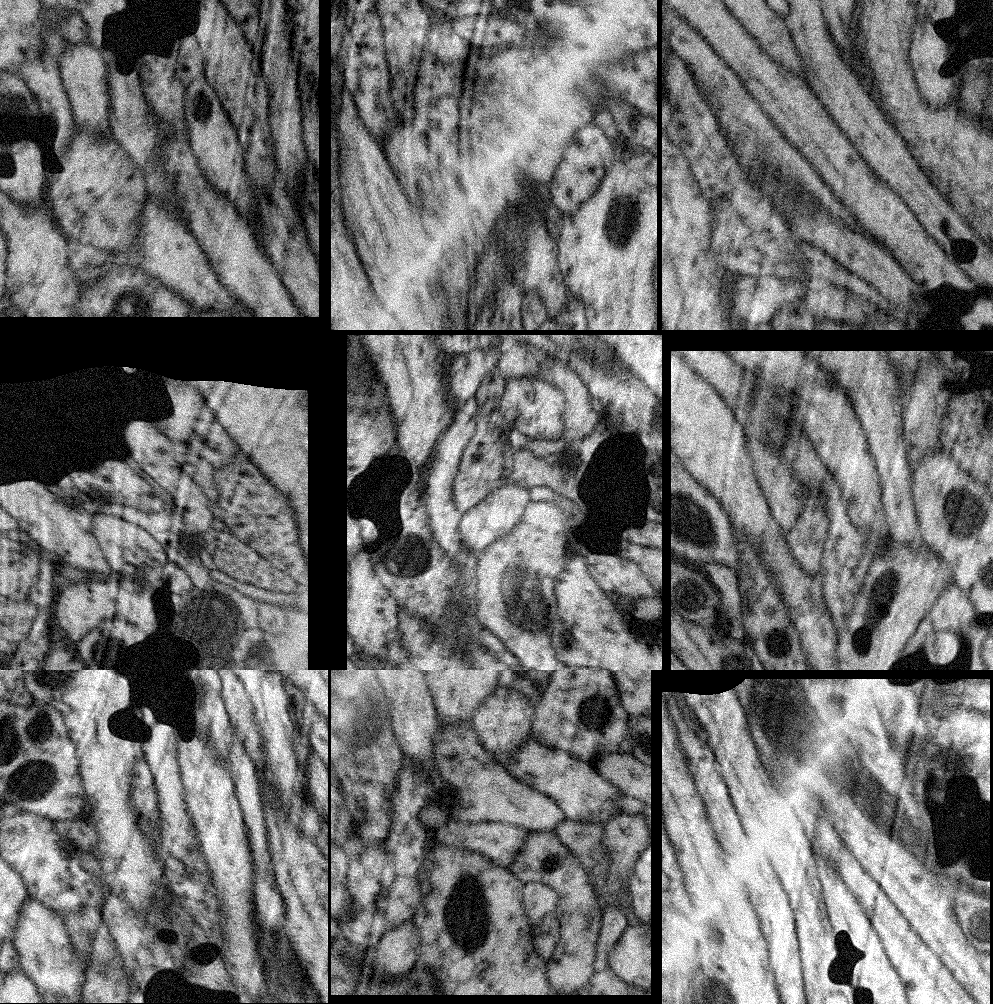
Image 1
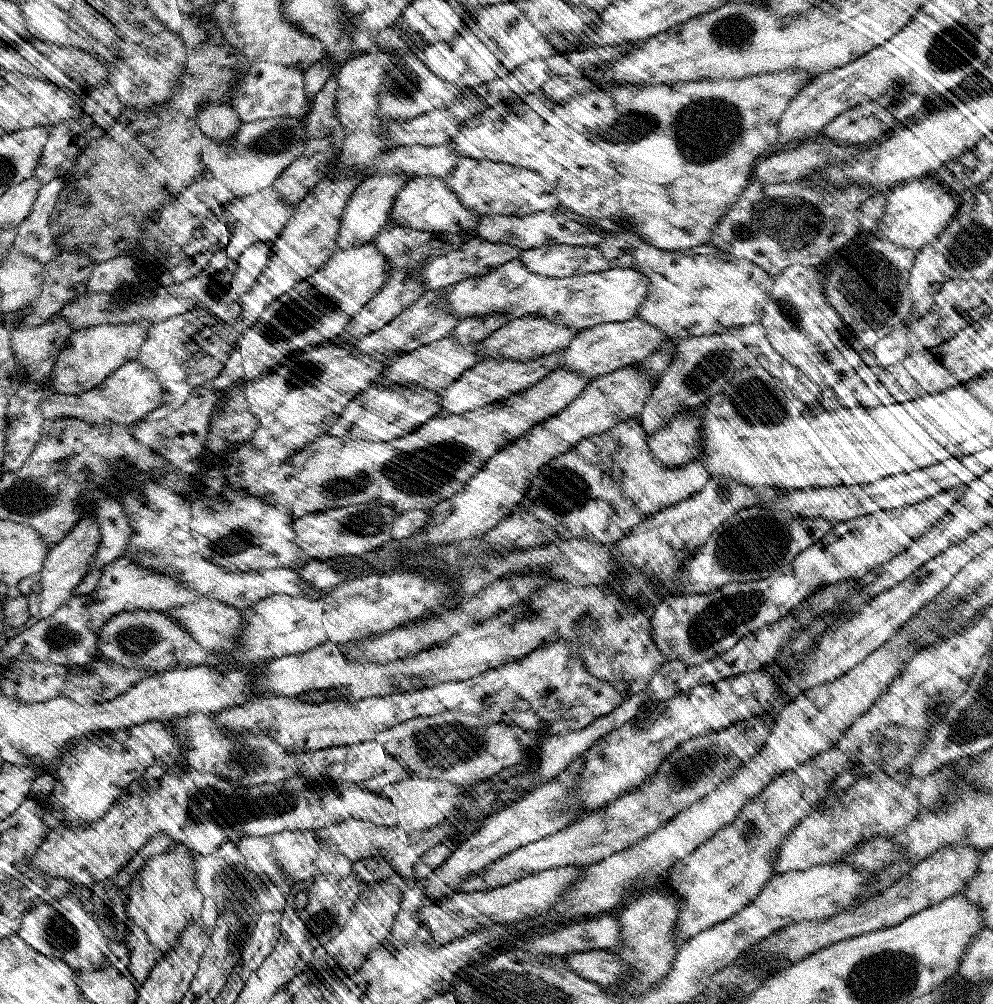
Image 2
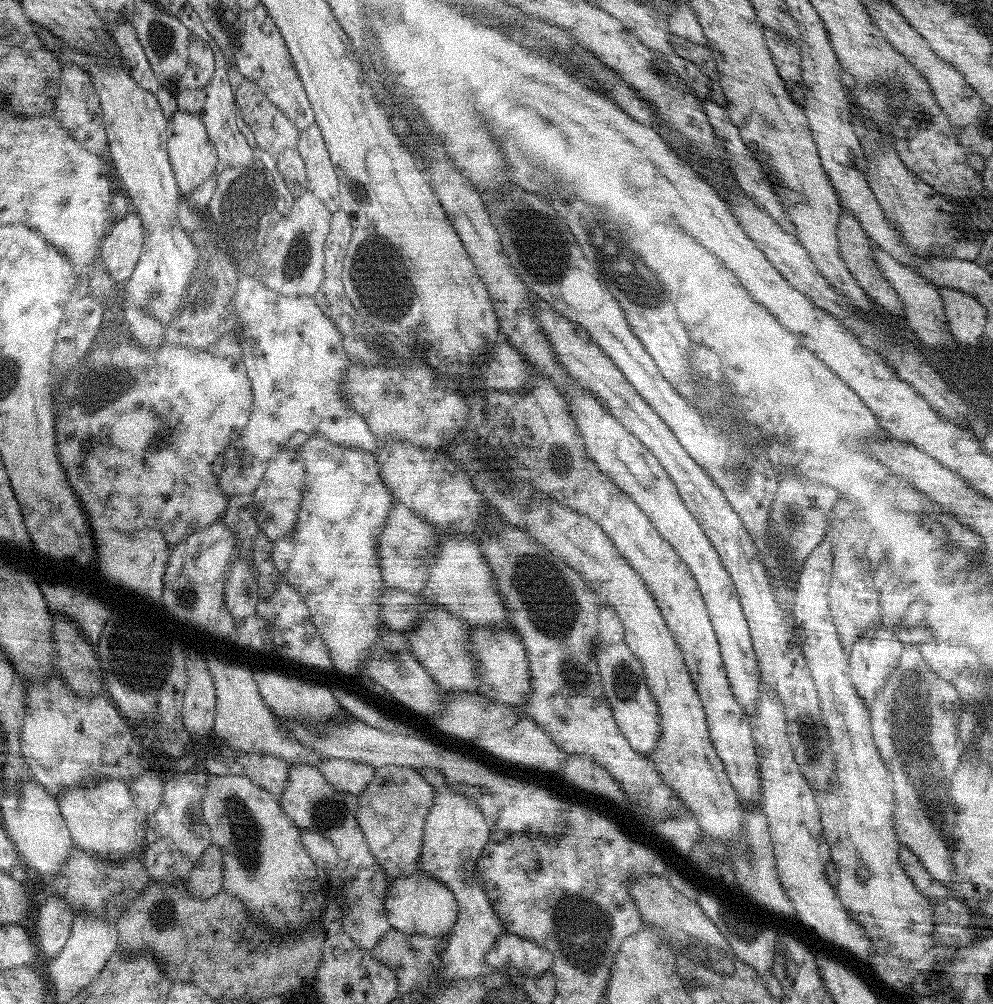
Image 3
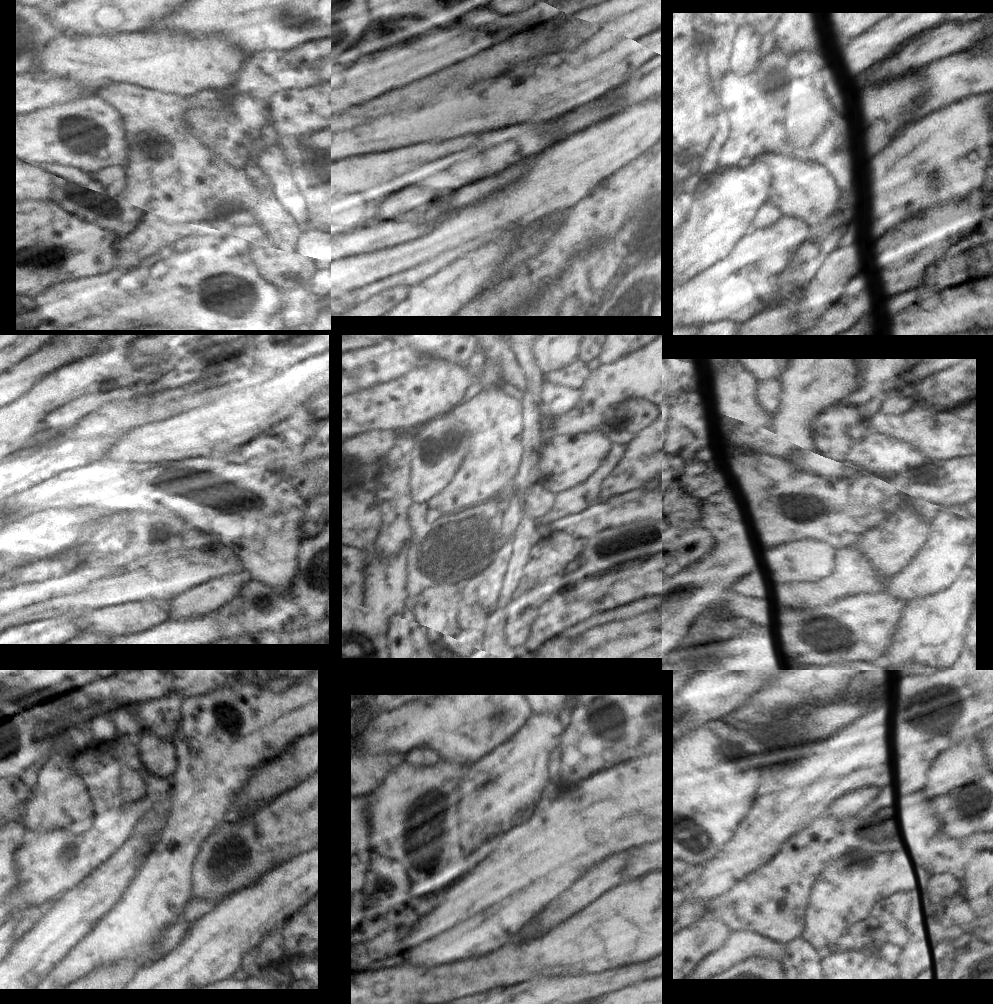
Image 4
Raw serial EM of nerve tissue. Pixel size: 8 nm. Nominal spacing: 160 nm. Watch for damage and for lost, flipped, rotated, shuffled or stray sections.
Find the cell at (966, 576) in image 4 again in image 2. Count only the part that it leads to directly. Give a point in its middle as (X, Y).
(369, 210)

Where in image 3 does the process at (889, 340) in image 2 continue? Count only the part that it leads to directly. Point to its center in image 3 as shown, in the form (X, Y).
(292, 165)

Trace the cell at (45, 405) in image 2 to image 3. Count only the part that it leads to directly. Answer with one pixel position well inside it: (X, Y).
(456, 835)

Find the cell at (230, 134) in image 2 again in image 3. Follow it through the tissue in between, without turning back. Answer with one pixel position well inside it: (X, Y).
(207, 876)

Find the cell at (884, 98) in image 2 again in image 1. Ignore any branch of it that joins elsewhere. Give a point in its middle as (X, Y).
(83, 605)

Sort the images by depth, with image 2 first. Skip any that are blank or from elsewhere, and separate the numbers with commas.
2, 3, 1, 4

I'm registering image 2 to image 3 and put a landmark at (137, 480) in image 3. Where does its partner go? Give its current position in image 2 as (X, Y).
(600, 159)

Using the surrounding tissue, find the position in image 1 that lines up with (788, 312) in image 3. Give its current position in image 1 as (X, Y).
(762, 84)

